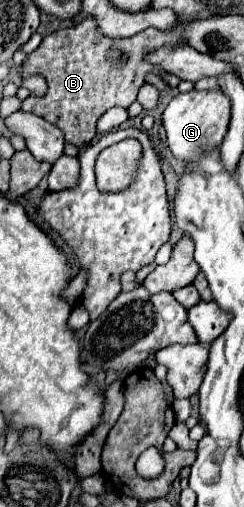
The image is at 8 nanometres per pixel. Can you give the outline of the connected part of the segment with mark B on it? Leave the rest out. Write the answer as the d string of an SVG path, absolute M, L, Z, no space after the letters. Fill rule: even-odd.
M92 18L82 20L78 26L62 28L42 40L42 44L28 54L24 64L20 66L20 78L28 76L44 76L48 82L48 92L44 98L26 98L22 102L24 112L32 112L36 116L42 116L44 120L56 124L68 142L74 146L88 144L96 136L96 122L100 116L110 110L112 106L128 108L136 96L140 86L144 84L144 76L148 72L156 72L164 76L160 68L154 68L144 60L144 56L160 46L166 44L180 44L180 36L176 32L160 32L156 28L148 28L132 38L120 38L110 40L104 36ZM120 48L122 58L120 60L108 60L108 50Z

